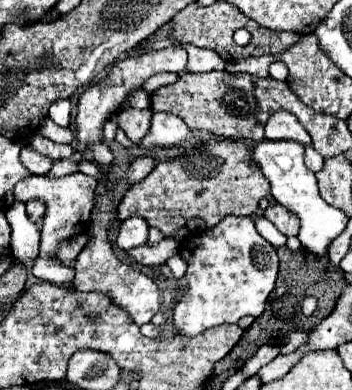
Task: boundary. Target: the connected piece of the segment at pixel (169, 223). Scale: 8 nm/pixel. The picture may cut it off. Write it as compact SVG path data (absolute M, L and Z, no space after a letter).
M205 138L201 146L187 150L175 160L159 162L143 182L131 184L119 204L117 220L139 214L153 228L161 230L163 236L173 236L185 228L191 218L201 218L207 228L213 228L229 214L253 216L259 208L259 200L269 194L269 182L253 162L251 146L227 138Z

